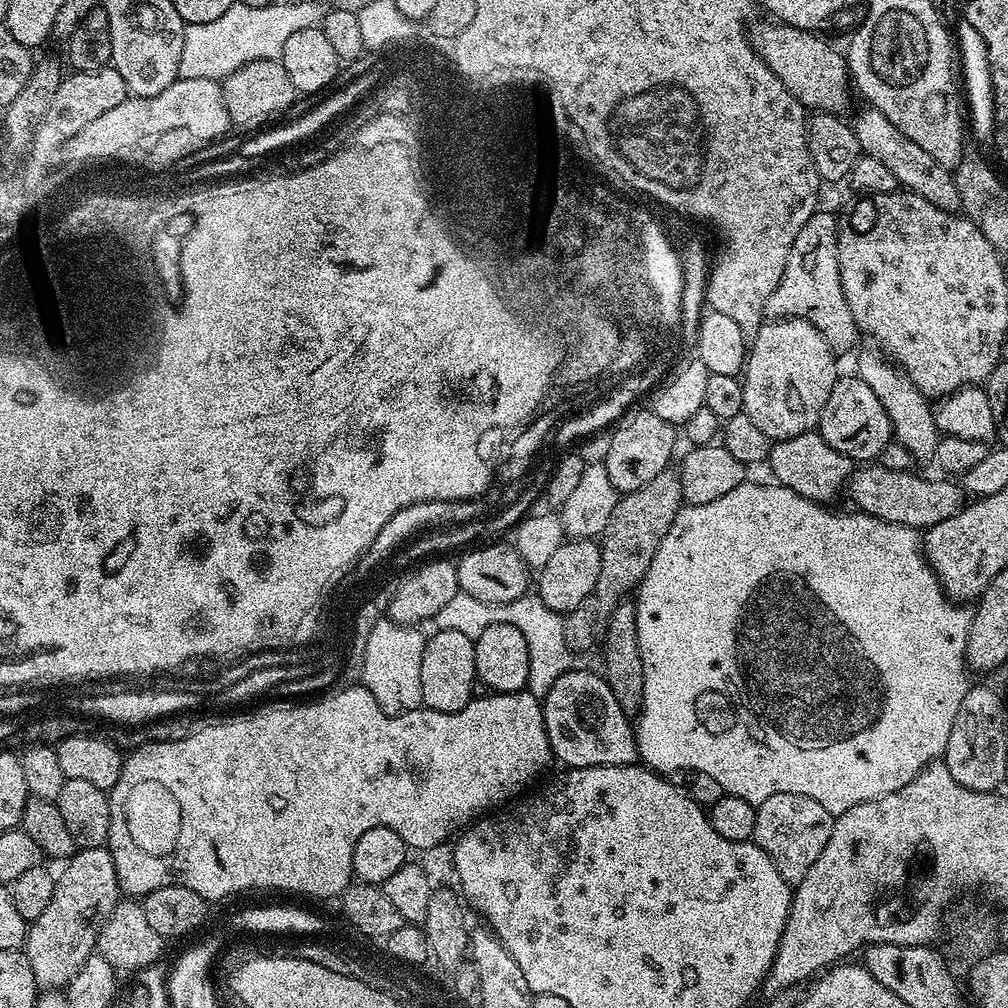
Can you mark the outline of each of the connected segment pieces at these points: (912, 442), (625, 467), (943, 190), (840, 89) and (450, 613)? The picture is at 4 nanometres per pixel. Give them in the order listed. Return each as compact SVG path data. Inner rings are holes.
M873 350L873 352L864 352L856 360L855 375L860 377L874 394L878 394L878 402L882 402L882 410L892 423L892 435L895 443L901 444L910 450L910 454L917 460L931 461L936 454L936 447L941 438L941 431L936 426L936 414L929 397L923 396L922 393L910 382L906 373L897 368L883 352Z
M651 410L644 412L633 411L627 417L628 424L624 424L608 440L608 449L602 456L606 466L606 474L610 474L610 482L614 482L617 493L633 492L638 486L646 486L646 482L658 478L669 467L672 451L676 448L678 432L673 425L662 422L658 414ZM633 415L633 416L632 416ZM632 416L632 417L631 417Z
M864 106L857 114L856 122L854 121L854 131L859 151L870 158L878 158L878 162L883 162L901 189L918 194L926 198L926 202L934 202L934 206L947 212L961 211L953 169L938 162L938 158L933 158L931 154L926 154L926 150L922 150L921 146L912 142L906 134L902 134L900 129L896 129L890 119L877 108Z
M779 22L771 23L753 23L750 28L752 49L760 55L762 62L766 62L766 66L778 74L782 86L786 86L786 90L798 98L804 109L813 113L844 114L848 108L848 88L850 90L850 73L845 53L827 44L815 31Z
M458 591L438 614L434 614L430 621L432 632L442 630L458 630L458 634L475 637L486 630L491 624L509 624L522 630L522 638L526 638L526 646L530 650L530 674L528 675L527 691L537 698L543 698L558 678L574 668L574 653L570 646L566 646L566 630L564 629L564 616L559 612L550 610L546 602L538 594L525 594L509 604L491 604L478 602L470 594Z

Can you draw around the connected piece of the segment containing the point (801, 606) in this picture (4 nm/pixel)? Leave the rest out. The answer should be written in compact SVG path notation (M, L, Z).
M745 482L734 486L730 494L722 494L722 498L714 498L714 502L705 504L688 504L681 507L674 518L674 526L666 530L666 538L662 538L662 546L658 546L658 554L654 554L654 562L650 562L650 570L646 570L643 580L638 585L634 596L636 605L636 621L638 622L638 646L642 650L644 663L644 707L640 709L634 724L636 748L640 751L640 760L652 771L661 774L679 774L689 770L710 774L710 778L718 781L718 786L729 796L746 798L746 802L757 805L766 802L770 794L806 794L806 798L814 798L814 802L822 802L832 817L841 816L846 810L858 806L862 802L878 800L886 794L894 794L894 790L902 790L906 782L915 778L926 765L939 761L943 757L946 746L950 742L950 734L954 730L954 718L958 718L958 710L966 698L970 687L969 669L966 667L964 655L966 642L972 626L972 612L967 607L949 599L940 585L936 572L928 565L922 551L922 536L915 528L898 526L873 516L867 516L859 510L851 510L843 516L840 512L831 512L831 507L815 504L812 500L802 498L794 490L782 488L775 482L768 484L751 484Z

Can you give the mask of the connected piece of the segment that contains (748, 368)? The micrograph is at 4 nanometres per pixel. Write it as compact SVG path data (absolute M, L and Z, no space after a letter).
M772 318L751 337L742 373L744 410L750 422L772 441L813 431L838 379L837 353L808 320Z

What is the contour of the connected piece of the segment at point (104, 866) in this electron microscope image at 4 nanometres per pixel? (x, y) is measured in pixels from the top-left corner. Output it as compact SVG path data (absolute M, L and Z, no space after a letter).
M107 847L81 848L63 866L65 868L56 876L54 895L46 910L42 910L42 914L38 914L38 918L28 925L28 937L22 949L24 957L30 962L30 970L34 970L37 985L44 990L67 989L74 974L78 974L82 962L86 962L86 958L96 952L96 934L100 931L104 917L112 913L122 896L114 870L114 858L108 853Z

